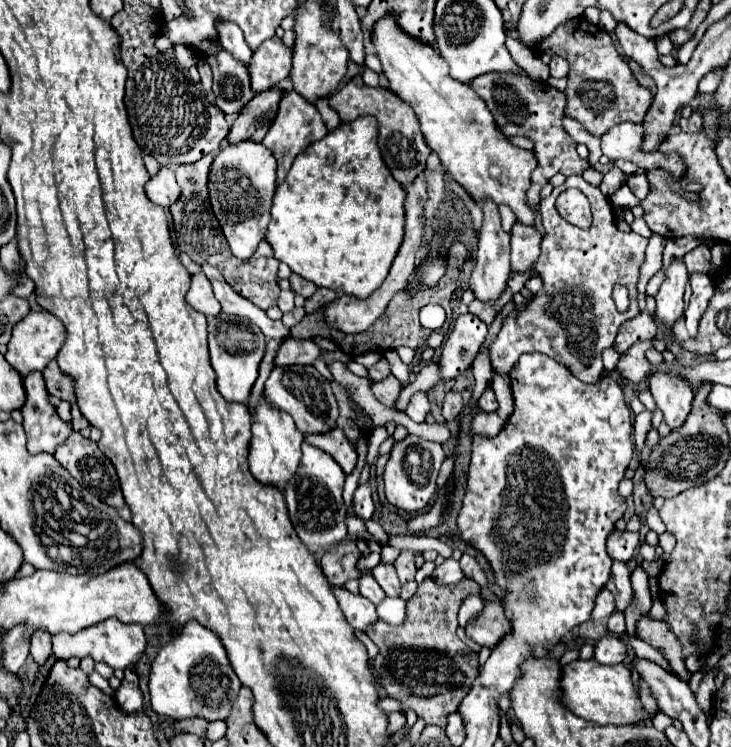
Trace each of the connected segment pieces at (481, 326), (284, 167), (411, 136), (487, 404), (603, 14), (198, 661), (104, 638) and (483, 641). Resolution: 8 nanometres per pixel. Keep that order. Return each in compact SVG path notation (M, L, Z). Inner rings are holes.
M461 314L457 320L455 320L455 328L453 332L447 336L445 340L445 346L441 350L441 358L439 358L439 382L449 382L453 378L457 378L459 374L463 374L465 370L471 368L481 344L485 342L485 336L487 336L487 324L481 322L477 316L473 314Z
M289 90L283 94L281 104L279 104L279 112L275 122L271 124L269 132L263 138L263 144L273 152L273 156L277 158L277 184L281 184L295 160L295 156L299 152L303 152L311 142L321 140L327 134L327 128L317 112L317 108L313 104L307 104L307 100L303 100L295 90Z
M355 76L341 90L337 90L333 96L329 96L329 106L339 114L341 122L351 122L363 114L369 114L377 120L377 130L379 130L377 146L379 146L381 156L383 156L385 164L389 166L393 178L399 184L403 184L403 186L411 184L411 180L415 180L425 170L425 160L431 154L431 148L427 146L427 142L419 130L415 112L399 96L395 96L393 92L389 92L387 88L381 88L381 86L371 88L361 80L361 76Z
M485 388L483 396L479 398L479 408L489 414L489 412L497 412L497 400L495 400L495 394L491 388Z
M600 9L600 20L598 26L601 30L611 34L615 31L617 22L615 22L613 16L611 16L609 12Z
M195 620L185 624L179 634L161 648L149 674L151 706L159 716L165 716L169 720L225 720L239 694L239 688L241 682L229 664L219 636L205 626L195 624Z
M103 620L91 628L79 630L77 634L55 634L53 636L53 656L59 660L67 660L71 656L77 658L85 658L91 656L95 662L105 662L111 668L119 668L125 670L127 666L133 666L141 660L143 652L147 648L147 638L143 632L143 626L135 626L135 624L121 624L119 620Z
M489 596L485 600L485 608L479 612L479 616L475 620L471 620L465 626L465 632L479 646L495 648L499 644L499 640L507 632L511 632L511 622L505 616L503 602L495 596Z

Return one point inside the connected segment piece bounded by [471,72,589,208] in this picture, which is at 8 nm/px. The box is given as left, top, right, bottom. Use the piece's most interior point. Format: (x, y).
(521, 107)

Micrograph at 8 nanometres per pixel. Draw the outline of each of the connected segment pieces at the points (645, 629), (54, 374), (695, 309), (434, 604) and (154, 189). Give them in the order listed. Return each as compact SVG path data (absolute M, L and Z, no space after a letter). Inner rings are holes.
M645 614L643 618L639 618L637 622L637 636L641 640L645 640L647 644L651 644L653 648L661 650L663 656L671 662L673 670L679 674L679 678L683 682L687 682L691 678L691 674L685 668L685 662L681 658L681 644L677 642L677 638L667 630L667 624L661 620L651 620L649 614Z
M51 360L49 366L43 370L43 376L45 376L45 384L47 384L47 390L51 396L57 396L61 400L67 400L71 406L75 404L75 392L73 392L73 380L59 370L57 366L57 360Z
M691 274L689 278L691 282L691 302L685 310L685 322L687 322L687 330L691 336L697 334L697 324L711 300L711 296L715 294L715 284L707 274Z
M431 578L419 584L415 596L407 600L407 618L401 626L375 622L367 636L379 646L379 656L373 660L373 674L387 696L399 700L403 710L413 708L427 724L445 728L447 716L455 712L479 676L477 654L457 638L457 610L465 596L479 594L479 584L463 578L455 586L437 586Z
M165 166L157 176L153 176L145 186L145 194L153 204L163 208L169 208L171 204L175 204L181 196L181 188L175 180L173 170Z

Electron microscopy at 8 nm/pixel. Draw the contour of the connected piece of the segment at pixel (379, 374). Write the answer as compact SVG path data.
M381 358L375 366L369 368L369 376L371 376L371 380L375 380L375 382L385 380L389 374L391 374L391 370L389 370L389 362L387 362L385 358Z

